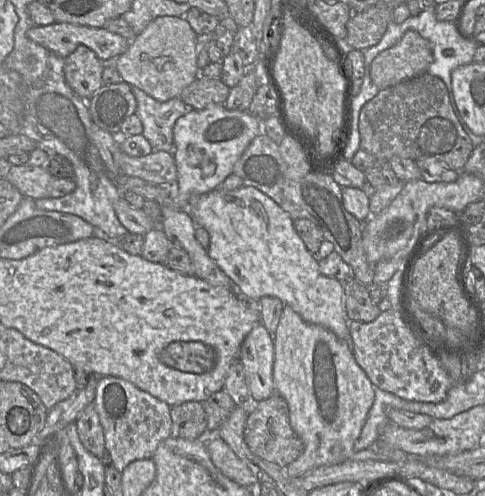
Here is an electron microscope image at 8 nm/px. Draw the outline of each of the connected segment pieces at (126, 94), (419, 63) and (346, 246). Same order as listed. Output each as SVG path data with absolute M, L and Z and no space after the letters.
M124 81L103 85L86 102L92 121L111 134L118 134L124 120L137 108L131 86Z
M408 30L394 46L379 53L370 65L370 76L380 89L427 72L433 61L431 43L417 31Z
M266 133L257 135L251 141L239 160L235 163L232 173L242 178L243 185L256 187L272 198L293 220L306 218L316 223L323 232L324 240L331 242L334 245L334 251L351 267L353 277L367 288L373 284L375 265L371 265L368 262L364 251L362 244L362 222L357 220L344 207L341 192L342 187L335 182L332 174L321 175L308 172L307 175L299 180L289 179L286 175L286 163L281 157L279 145L269 138Z

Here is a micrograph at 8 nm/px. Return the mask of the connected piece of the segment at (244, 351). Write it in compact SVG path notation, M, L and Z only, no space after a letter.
M262 322L244 338L239 352L252 403L268 399L275 393L273 381L274 341Z

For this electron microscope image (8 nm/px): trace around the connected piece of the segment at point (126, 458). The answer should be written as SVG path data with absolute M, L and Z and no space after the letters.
M116 376L98 377L93 405L103 427L106 454L119 472L122 472L132 461L151 458L158 445L171 436L171 406L123 378Z

